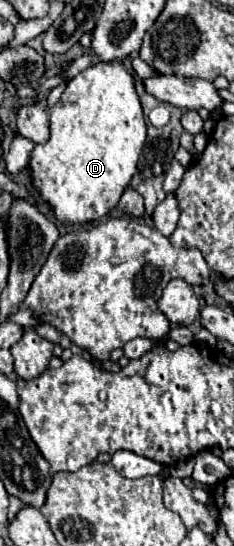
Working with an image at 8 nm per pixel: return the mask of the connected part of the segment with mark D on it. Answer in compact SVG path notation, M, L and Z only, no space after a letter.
M124 62L94 64L68 82L62 98L50 108L50 140L34 146L30 160L34 186L40 190L42 198L52 204L60 222L92 222L106 216L118 204L122 192L128 188L138 168L138 158L146 142L146 130L148 126L136 92L134 74L126 68Z

